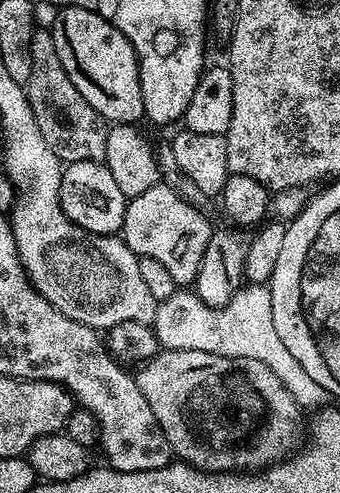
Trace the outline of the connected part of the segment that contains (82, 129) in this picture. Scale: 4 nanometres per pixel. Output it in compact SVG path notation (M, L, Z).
M36 28L33 35L33 71L29 71L29 79L25 86L29 107L33 107L33 119L37 119L37 127L41 127L41 135L45 135L45 143L53 147L60 161L64 163L77 160L105 162L105 143L107 142L108 122L93 107L77 87L73 87L73 79L65 71L61 58L57 55L57 47L51 38L50 28Z

